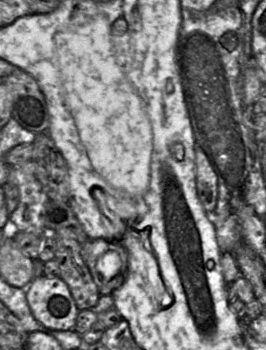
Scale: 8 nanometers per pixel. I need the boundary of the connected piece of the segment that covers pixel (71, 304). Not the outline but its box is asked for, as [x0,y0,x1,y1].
[26,276,79,330]

